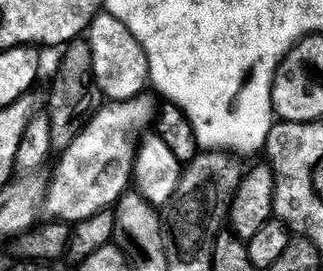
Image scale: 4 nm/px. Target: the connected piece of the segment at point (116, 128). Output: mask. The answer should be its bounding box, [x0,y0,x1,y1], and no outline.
[43,93,158,225]

